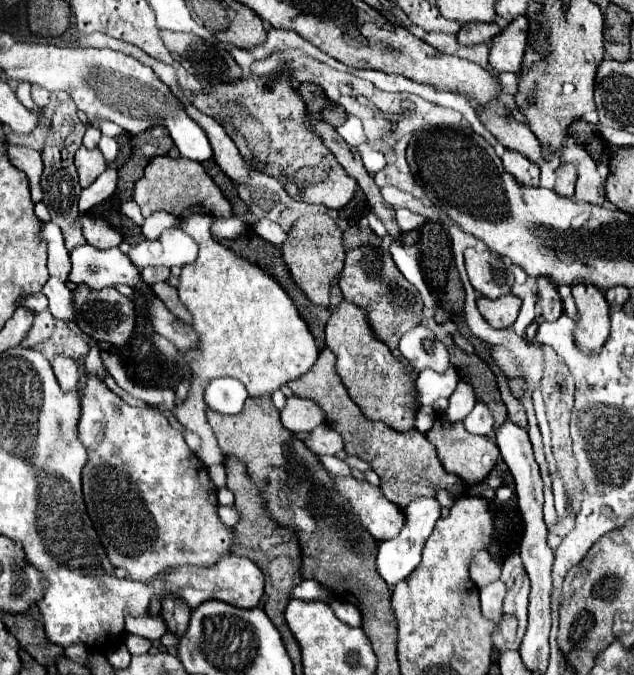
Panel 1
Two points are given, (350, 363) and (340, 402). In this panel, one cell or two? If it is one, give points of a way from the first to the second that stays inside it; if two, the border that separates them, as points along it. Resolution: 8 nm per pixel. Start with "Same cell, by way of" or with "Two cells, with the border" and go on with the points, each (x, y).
Two cells, with the border (327, 348), (335, 355), (335, 370), (338, 377), (342, 380), (348, 395), (358, 405), (364, 417), (370, 421), (385, 423), (389, 427)

